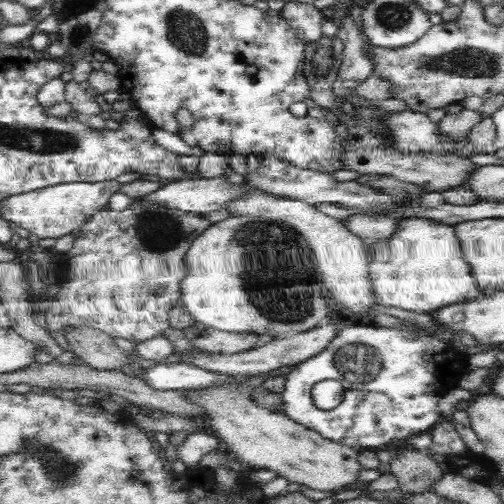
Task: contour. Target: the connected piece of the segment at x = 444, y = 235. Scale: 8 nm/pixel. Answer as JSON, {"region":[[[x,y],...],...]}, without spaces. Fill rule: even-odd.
{"region":[[[397,218],[394,232],[388,238],[364,243],[370,289],[375,303],[380,306],[394,306],[402,310],[429,314],[448,305],[473,301],[483,293],[478,289],[474,276],[470,275],[469,263],[462,258],[461,247],[452,225],[430,218]]]}

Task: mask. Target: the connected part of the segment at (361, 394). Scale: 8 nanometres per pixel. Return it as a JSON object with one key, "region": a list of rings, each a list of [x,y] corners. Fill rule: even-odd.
{"region":[[[346,322],[336,331],[325,349],[310,358],[299,362],[287,374],[281,392],[281,412],[290,420],[318,433],[330,442],[341,443],[342,446],[361,448],[362,450],[378,450],[384,444],[391,447],[392,440],[404,440],[408,436],[417,435],[420,430],[432,430],[436,420],[443,419],[441,412],[436,414],[436,402],[452,388],[456,388],[456,380],[462,378],[462,357],[450,344],[442,346],[436,337],[422,334],[408,334],[402,330],[390,328],[370,328],[370,324]],[[323,380],[340,380],[344,387],[344,400],[334,410],[320,410],[313,403],[311,390],[314,384]]]}

